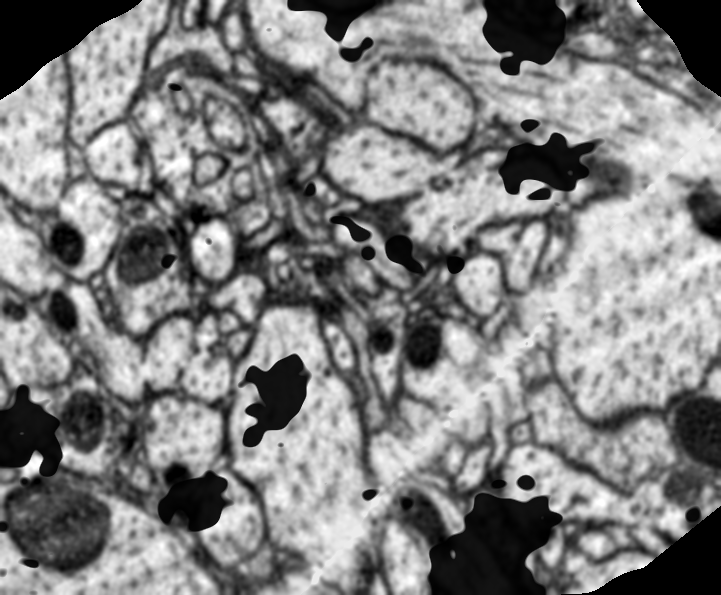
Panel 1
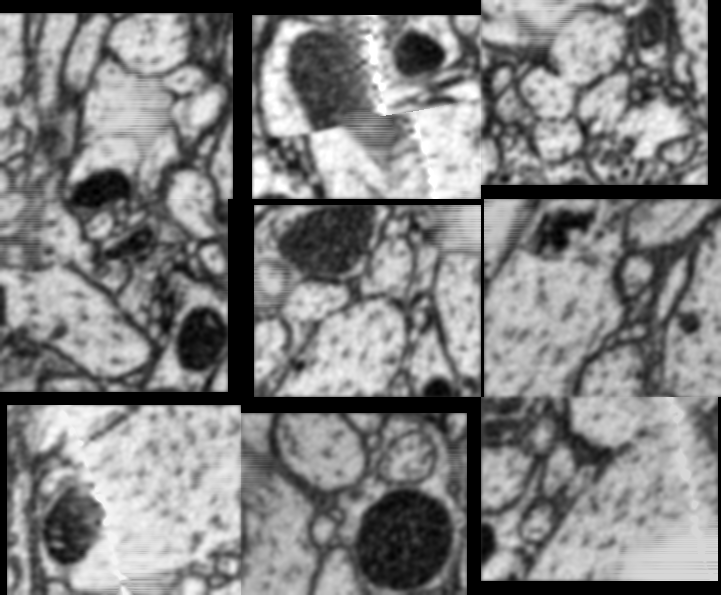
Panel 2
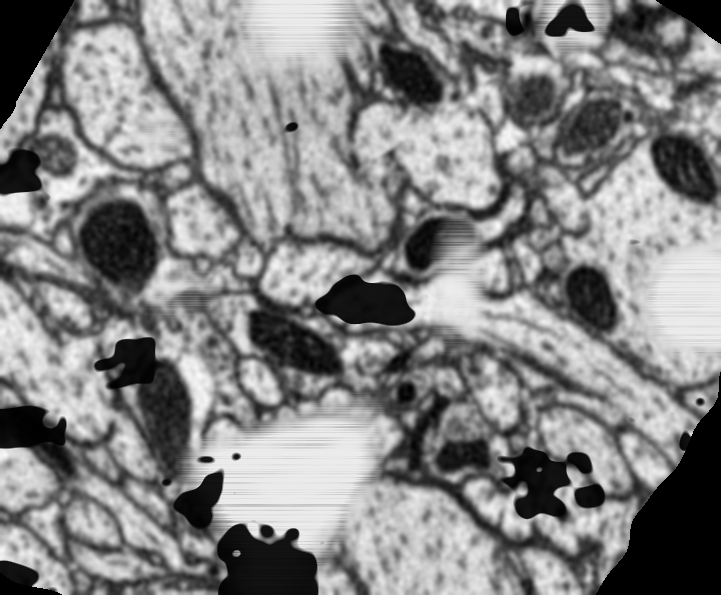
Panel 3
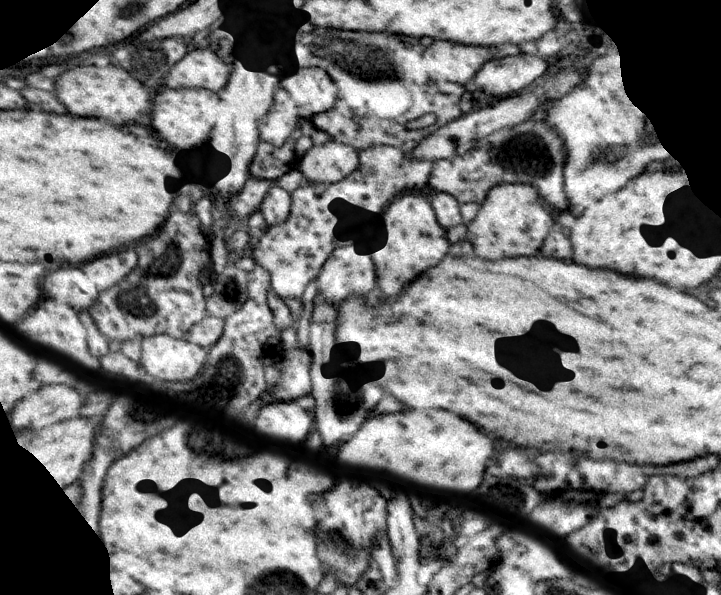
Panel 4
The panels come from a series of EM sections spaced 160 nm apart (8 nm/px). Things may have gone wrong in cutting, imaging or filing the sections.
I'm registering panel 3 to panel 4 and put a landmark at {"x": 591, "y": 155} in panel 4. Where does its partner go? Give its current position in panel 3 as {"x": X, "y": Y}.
{"x": 85, "y": 199}

